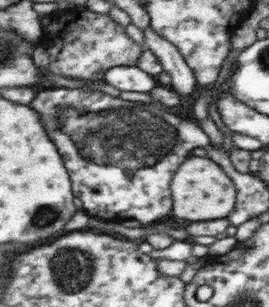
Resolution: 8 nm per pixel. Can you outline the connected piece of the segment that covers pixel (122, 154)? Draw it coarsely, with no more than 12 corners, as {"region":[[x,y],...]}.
{"region":[[32,103],[89,216],[156,223],[210,137],[156,104]]}

